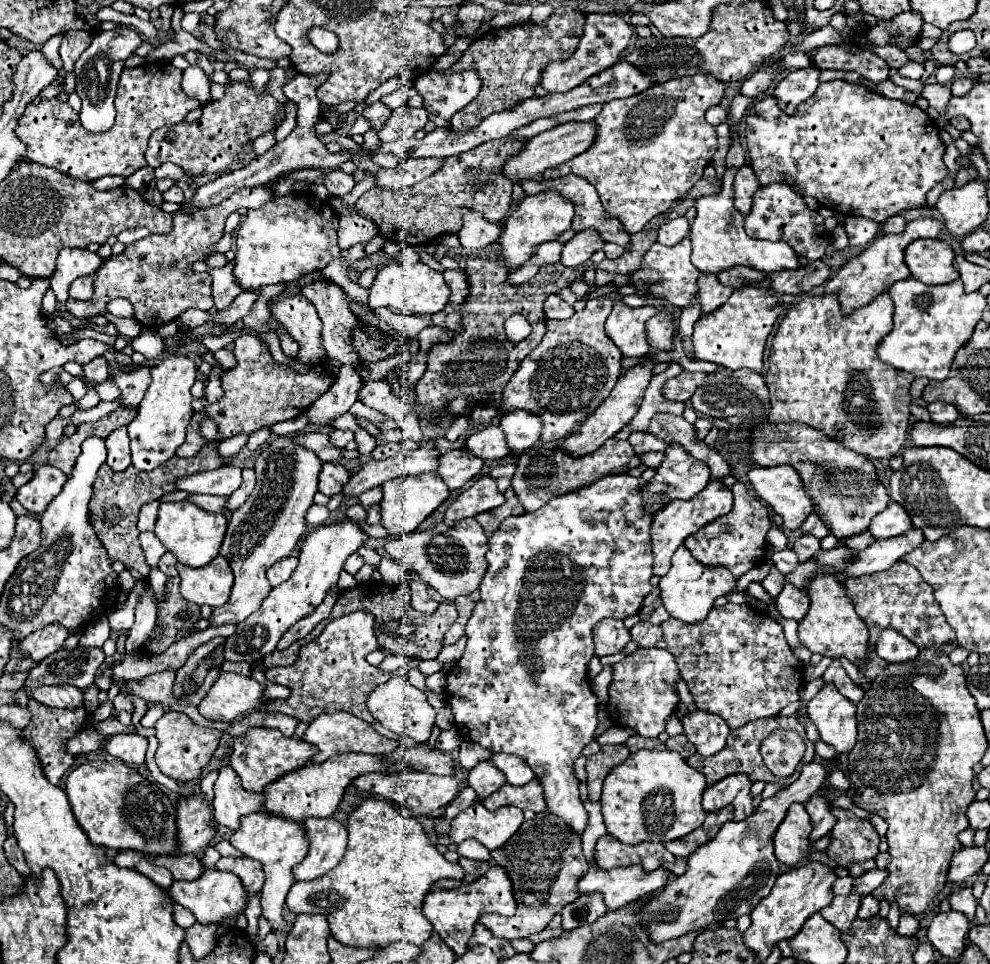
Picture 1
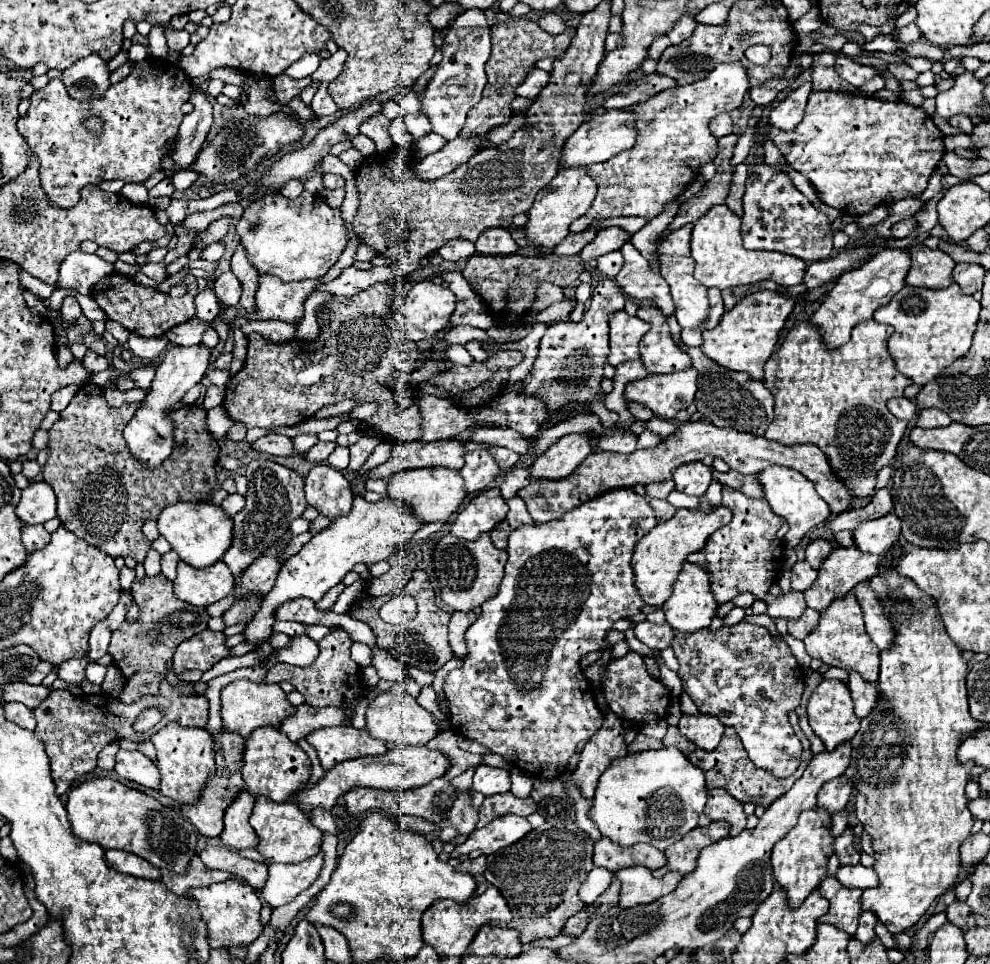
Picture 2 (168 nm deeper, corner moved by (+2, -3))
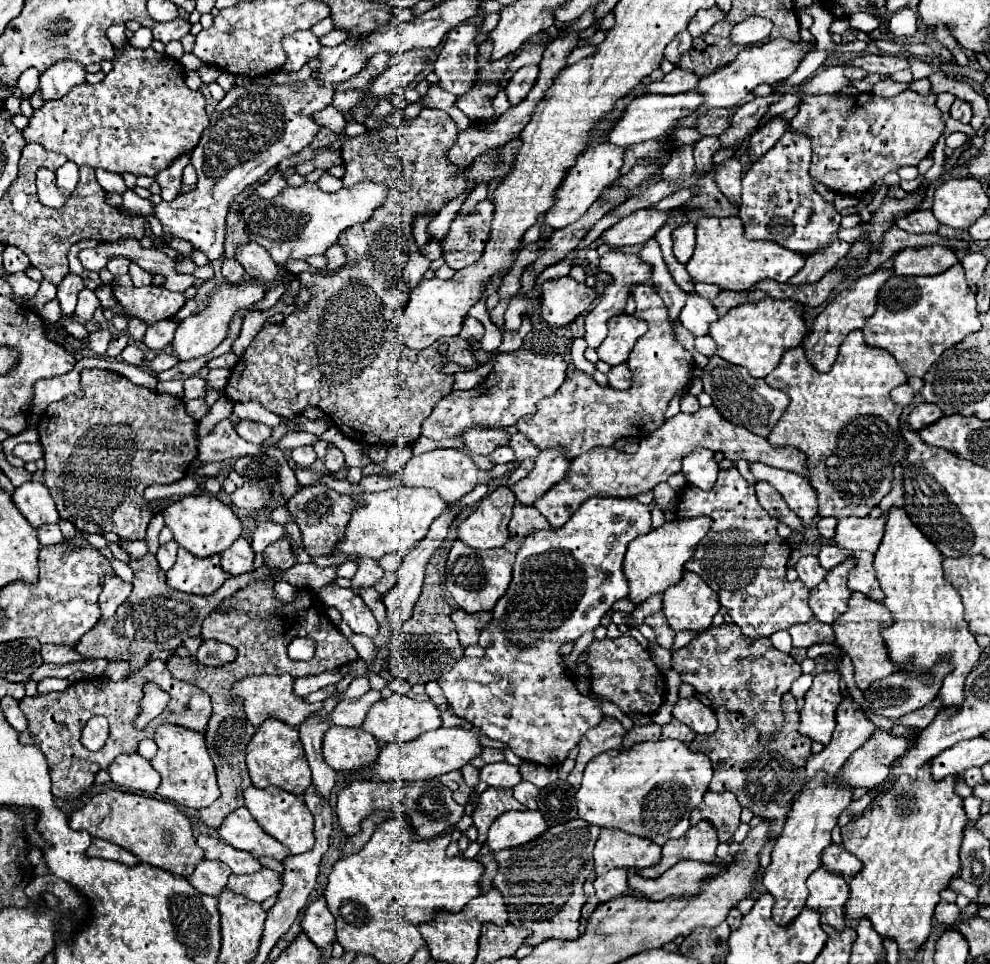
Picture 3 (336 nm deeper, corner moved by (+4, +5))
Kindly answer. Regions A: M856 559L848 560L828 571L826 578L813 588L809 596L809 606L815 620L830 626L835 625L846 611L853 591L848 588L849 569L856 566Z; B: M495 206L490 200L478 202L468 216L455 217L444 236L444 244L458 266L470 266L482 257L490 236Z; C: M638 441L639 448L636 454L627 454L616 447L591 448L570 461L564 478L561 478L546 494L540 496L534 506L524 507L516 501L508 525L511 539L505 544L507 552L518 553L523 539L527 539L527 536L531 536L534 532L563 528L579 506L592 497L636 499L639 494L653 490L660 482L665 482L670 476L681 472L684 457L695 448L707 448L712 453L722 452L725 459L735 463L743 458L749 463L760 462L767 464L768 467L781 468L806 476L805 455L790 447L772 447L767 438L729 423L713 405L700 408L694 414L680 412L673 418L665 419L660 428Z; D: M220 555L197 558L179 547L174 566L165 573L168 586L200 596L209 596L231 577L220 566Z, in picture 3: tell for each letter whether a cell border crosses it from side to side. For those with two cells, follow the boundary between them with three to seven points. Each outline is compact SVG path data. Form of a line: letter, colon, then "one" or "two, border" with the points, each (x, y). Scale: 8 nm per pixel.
A: one
B: one
C: two, border (534, 505), (537, 511), (553, 528)
D: one

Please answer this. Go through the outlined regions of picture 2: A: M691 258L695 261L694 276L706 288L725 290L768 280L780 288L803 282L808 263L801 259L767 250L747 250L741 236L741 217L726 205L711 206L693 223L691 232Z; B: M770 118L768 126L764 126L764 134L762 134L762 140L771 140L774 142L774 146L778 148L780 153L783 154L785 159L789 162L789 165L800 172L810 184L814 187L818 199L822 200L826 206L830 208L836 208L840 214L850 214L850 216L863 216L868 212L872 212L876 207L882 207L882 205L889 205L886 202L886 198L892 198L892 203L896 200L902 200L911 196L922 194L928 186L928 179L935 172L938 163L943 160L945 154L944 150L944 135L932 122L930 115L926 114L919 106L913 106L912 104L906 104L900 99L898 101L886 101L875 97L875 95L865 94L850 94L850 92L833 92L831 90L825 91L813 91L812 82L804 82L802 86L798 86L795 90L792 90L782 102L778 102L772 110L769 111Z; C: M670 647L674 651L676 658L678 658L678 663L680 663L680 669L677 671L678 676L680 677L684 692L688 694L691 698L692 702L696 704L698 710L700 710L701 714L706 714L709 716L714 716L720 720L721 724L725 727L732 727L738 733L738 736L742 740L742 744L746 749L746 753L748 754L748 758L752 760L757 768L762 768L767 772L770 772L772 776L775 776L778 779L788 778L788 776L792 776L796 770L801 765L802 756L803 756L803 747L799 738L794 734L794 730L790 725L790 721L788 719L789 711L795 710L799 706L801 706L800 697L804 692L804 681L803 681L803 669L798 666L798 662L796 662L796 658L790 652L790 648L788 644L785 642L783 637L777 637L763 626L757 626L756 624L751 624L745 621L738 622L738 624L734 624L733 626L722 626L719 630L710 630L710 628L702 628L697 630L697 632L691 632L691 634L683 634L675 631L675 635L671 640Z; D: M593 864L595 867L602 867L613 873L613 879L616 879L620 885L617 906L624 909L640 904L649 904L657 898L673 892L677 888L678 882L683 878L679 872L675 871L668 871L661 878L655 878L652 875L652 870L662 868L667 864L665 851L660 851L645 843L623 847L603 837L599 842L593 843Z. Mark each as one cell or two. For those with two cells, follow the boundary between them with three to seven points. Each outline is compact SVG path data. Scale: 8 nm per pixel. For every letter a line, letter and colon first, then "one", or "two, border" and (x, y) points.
A: one
B: two, border (812, 90), (806, 100), (803, 116), (794, 127), (784, 130), (772, 123), (770, 124)
C: one
D: two, border (651, 871), (639, 864), (622, 867), (613, 873)

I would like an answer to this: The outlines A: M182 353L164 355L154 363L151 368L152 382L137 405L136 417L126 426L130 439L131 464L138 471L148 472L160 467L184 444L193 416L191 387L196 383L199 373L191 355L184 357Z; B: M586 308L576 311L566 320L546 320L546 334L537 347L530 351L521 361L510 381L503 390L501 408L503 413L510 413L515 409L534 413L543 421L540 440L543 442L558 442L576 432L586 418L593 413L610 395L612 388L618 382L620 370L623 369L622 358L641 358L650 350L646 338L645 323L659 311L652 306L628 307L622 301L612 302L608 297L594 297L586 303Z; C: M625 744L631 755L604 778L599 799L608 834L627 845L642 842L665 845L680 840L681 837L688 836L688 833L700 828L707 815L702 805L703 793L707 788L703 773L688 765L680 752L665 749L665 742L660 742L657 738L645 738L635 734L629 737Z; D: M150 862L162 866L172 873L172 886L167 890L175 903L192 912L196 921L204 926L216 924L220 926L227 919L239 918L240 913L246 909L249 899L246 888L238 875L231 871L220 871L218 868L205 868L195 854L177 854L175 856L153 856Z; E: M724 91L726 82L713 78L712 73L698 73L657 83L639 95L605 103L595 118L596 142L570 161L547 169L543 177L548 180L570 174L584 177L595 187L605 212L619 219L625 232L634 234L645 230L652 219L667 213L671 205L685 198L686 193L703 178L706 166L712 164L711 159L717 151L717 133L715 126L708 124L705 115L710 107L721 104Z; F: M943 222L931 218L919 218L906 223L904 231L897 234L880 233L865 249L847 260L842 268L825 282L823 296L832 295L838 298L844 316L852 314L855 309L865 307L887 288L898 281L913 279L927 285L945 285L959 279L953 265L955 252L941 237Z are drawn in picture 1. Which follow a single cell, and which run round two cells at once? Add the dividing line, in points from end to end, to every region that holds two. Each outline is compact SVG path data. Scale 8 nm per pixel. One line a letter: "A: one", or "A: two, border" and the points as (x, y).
A: one
B: two, border (613, 303), (610, 312), (605, 318), (604, 331), (623, 357)
C: two, border (664, 749), (640, 748), (631, 753)
D: two, border (204, 867), (200, 875), (193, 880), (179, 879), (175, 881)
E: one
F: two, border (940, 237), (918, 238), (905, 249), (904, 261), (911, 275)

